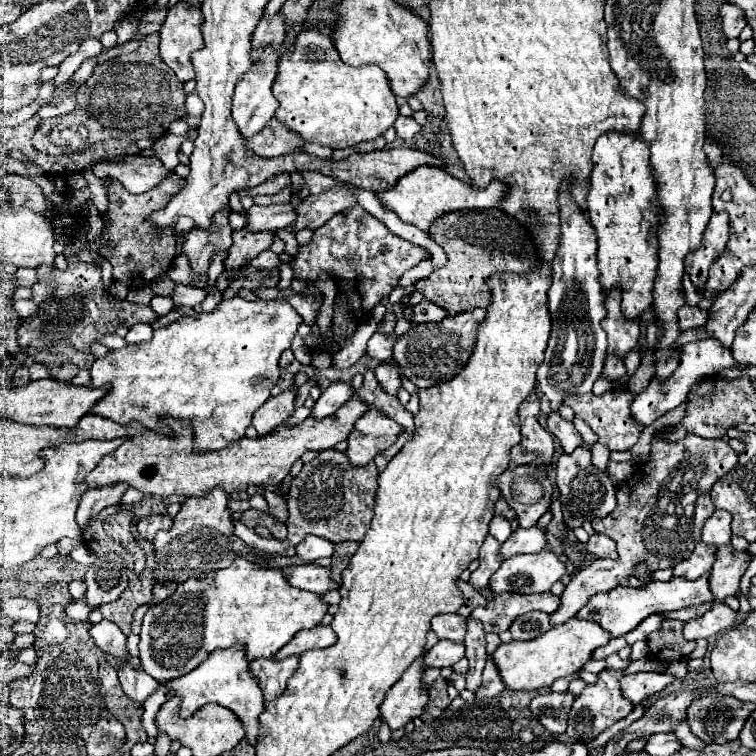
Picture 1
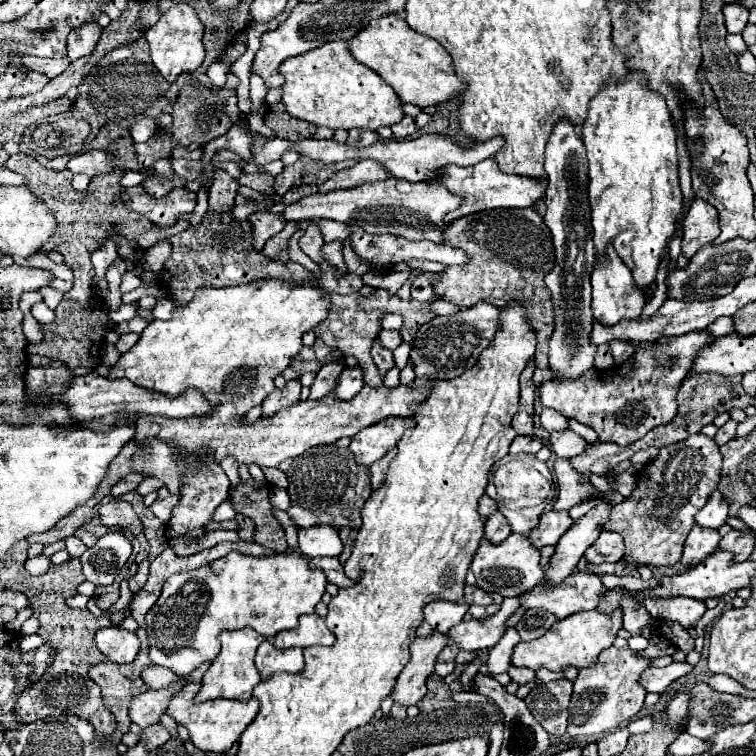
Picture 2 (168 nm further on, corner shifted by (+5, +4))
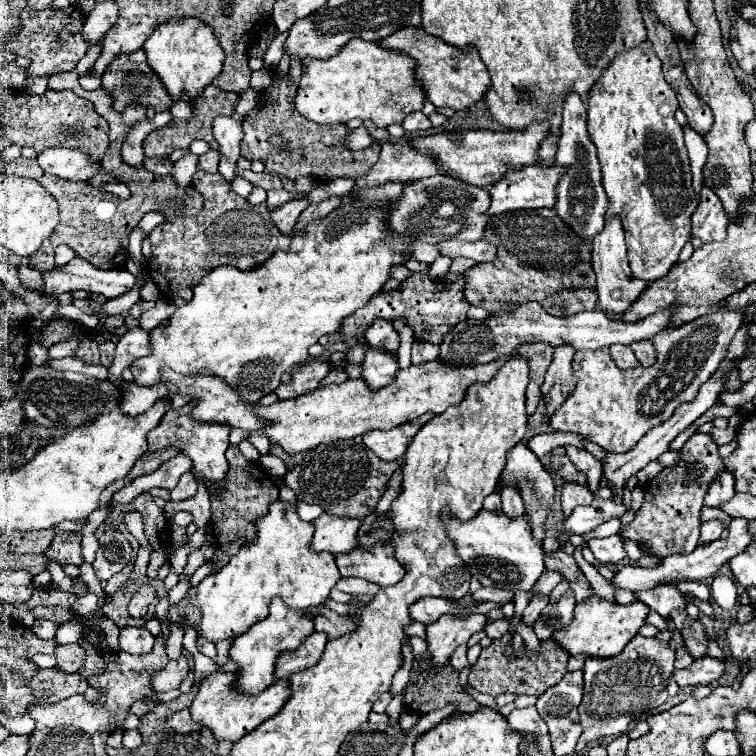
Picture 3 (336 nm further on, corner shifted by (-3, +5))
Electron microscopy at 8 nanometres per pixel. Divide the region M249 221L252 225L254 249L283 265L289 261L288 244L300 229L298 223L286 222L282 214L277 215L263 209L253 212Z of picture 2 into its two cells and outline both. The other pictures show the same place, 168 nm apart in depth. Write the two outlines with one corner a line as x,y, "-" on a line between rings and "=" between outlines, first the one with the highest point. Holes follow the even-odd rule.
258,210
249,216
250,224
252,225
253,244
256,251
262,251
264,244
271,237
280,233
286,226
286,218
282,214
277,215
269,210
=
296,221
286,222
286,226
280,233
277,233
274,237
264,244
262,253
271,259
277,260
281,264
289,261
288,256
288,244
291,237
300,229
300,226

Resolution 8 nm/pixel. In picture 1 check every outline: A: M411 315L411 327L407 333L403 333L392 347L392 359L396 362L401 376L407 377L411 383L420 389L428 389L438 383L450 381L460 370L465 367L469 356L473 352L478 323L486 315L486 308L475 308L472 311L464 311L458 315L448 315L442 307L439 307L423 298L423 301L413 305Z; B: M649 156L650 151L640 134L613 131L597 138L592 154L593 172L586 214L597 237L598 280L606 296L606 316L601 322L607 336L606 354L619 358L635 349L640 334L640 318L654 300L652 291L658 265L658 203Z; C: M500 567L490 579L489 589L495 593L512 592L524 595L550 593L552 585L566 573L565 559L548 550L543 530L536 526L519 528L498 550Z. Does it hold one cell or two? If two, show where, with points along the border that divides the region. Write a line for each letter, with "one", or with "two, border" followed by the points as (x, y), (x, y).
A: two, border (448, 315), (445, 315), (439, 321), (412, 324)
B: two, border (605, 295), (617, 287), (621, 296), (621, 312), (629, 320), (639, 318)
C: two, border (547, 548), (543, 547), (535, 552), (521, 552), (510, 556), (500, 564)

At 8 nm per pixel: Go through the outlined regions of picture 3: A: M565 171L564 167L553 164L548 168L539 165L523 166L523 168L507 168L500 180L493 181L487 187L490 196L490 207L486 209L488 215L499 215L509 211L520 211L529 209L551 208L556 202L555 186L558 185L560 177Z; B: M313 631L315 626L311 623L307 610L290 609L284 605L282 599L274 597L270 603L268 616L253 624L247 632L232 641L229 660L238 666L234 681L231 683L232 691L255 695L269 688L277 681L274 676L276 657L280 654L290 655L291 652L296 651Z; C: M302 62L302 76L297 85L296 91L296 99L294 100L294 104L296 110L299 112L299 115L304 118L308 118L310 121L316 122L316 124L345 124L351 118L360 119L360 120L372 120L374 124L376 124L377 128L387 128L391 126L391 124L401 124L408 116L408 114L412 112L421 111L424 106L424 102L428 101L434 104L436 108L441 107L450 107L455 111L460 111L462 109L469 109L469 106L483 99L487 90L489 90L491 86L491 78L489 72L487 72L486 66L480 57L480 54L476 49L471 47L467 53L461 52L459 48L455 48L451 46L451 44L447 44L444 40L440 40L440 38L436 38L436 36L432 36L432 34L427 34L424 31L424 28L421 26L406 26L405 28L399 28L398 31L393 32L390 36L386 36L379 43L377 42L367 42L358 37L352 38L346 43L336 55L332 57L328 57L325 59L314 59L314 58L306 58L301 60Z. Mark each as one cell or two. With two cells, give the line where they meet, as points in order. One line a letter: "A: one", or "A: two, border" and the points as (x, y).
A: one
B: one
C: two, border (378, 45), (391, 51), (405, 53), (413, 60), (413, 73), (426, 100)

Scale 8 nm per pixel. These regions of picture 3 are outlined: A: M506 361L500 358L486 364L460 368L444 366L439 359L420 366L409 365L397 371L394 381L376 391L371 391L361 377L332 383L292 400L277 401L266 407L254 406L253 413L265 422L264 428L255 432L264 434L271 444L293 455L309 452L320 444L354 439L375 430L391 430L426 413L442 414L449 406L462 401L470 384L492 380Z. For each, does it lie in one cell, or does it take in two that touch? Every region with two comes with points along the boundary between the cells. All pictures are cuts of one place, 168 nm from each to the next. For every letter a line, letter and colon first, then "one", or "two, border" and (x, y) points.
A: one

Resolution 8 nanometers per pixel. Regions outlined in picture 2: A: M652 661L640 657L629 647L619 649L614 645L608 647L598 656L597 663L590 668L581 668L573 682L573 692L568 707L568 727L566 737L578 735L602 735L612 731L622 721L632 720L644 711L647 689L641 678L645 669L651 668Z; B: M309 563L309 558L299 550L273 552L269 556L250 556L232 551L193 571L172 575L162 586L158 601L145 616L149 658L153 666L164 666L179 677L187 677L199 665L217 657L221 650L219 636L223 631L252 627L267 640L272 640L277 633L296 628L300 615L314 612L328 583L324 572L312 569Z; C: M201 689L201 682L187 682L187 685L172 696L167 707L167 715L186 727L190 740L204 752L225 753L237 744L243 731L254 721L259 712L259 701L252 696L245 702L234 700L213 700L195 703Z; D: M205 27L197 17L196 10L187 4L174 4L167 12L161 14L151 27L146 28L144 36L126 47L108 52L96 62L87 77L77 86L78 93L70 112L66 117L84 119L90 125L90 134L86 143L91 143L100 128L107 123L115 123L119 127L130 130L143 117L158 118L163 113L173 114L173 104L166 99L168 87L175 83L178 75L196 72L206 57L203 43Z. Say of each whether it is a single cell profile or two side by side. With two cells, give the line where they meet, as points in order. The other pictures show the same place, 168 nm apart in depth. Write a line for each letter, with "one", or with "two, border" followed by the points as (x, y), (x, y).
A: one
B: one
C: one
D: two, border (144, 36), (148, 45), (151, 62), (155, 69), (170, 83)

